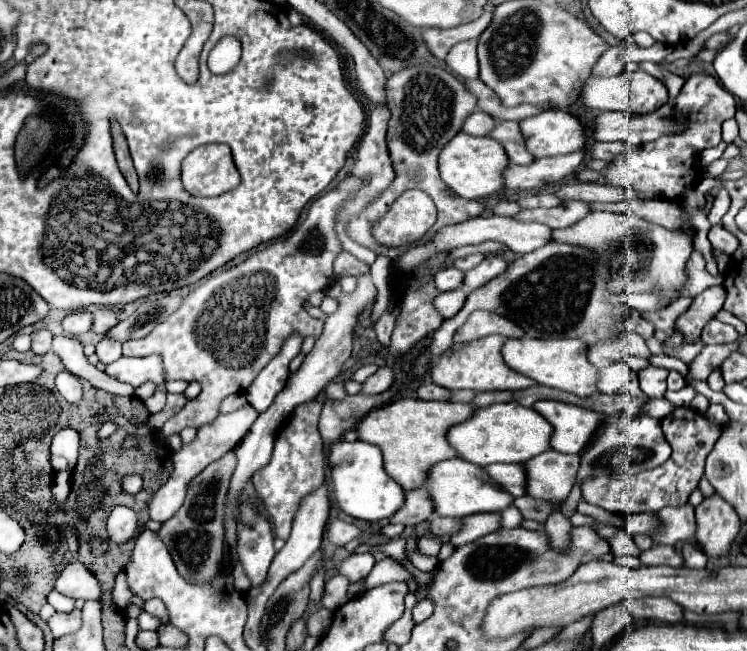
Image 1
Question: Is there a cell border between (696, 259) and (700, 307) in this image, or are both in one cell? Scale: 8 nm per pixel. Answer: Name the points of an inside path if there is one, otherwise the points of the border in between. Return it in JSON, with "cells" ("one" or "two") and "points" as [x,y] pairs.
{"cells":"two","points":[[692,299],[696,298],[696,296],[701,294],[707,288],[710,288],[715,285],[723,285]]}

